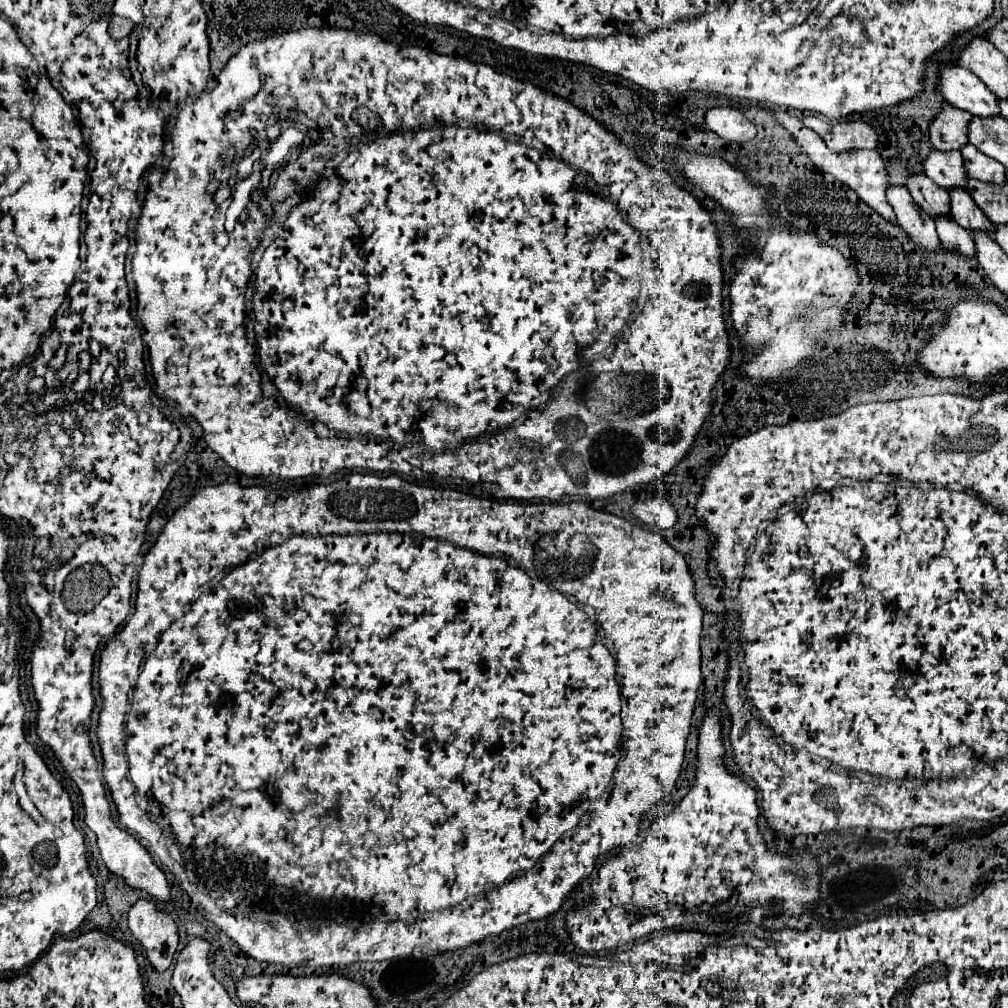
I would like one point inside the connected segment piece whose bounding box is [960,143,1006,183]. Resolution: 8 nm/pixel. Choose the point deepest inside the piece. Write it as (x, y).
(977, 165)

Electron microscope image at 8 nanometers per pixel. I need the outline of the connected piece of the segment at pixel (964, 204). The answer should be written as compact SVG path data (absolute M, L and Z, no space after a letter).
M952 187L952 189L948 189L948 195L950 195L950 215L954 217L954 221L958 221L962 227L966 227L970 231L988 229L990 233L994 233L996 227L990 225L990 221L984 217L984 213L972 201L972 197L966 189Z

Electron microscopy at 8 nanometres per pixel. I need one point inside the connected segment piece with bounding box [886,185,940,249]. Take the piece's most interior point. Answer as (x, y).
(909, 214)

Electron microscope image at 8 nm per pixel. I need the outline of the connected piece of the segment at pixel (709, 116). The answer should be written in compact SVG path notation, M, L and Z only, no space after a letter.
M714 107L706 113L706 125L726 141L746 143L756 137L756 127L736 109Z

